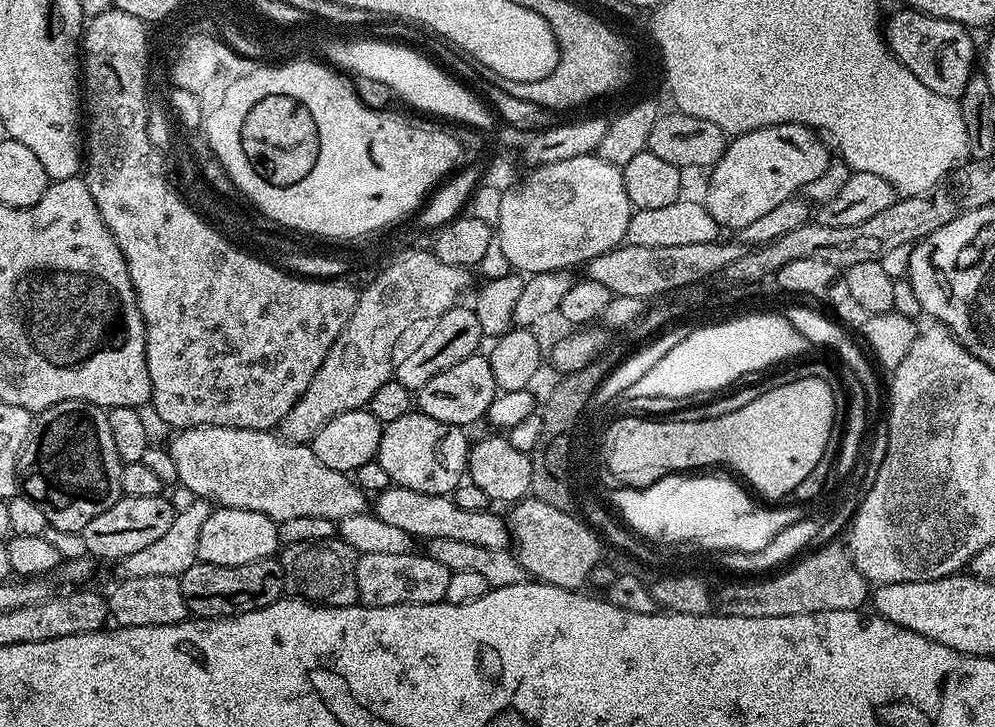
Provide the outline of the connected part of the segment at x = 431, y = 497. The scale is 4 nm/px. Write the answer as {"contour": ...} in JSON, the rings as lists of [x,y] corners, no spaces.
{"contour":[[[395,486],[377,492],[374,496],[374,514],[382,518],[382,522],[398,530],[406,530],[406,534],[414,538],[420,539],[421,536],[424,542],[434,538],[454,538],[454,542],[471,542],[474,546],[486,546],[490,550],[508,548],[510,537],[505,517],[495,516],[494,512],[462,510],[462,506],[452,501],[451,495],[422,494],[418,490]]]}

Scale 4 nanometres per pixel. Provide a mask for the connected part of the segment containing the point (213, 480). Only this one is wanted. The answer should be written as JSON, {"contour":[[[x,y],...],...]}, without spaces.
{"contour":[[[202,426],[177,431],[173,436],[176,437],[172,444],[167,445],[167,450],[174,458],[174,466],[178,466],[180,484],[188,487],[193,492],[193,497],[226,508],[254,510],[277,522],[286,518],[330,518],[339,522],[342,518],[350,518],[369,507],[369,497],[354,483],[351,475],[330,470],[330,466],[322,466],[311,446],[294,444],[275,431]]]}

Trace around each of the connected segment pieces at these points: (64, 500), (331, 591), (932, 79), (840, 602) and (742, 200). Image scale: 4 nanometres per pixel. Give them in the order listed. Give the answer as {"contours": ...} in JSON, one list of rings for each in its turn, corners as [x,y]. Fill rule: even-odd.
{"contours":[[[[71,400],[58,402],[35,413],[28,441],[20,453],[19,471],[22,473],[23,495],[42,506],[42,514],[46,514],[49,529],[83,533],[86,522],[98,518],[102,510],[110,510],[110,506],[120,500],[123,469],[124,464],[118,458],[118,450],[114,450],[114,437],[110,435],[110,422],[105,409],[90,402]]],[[[339,538],[287,545],[278,559],[284,571],[284,587],[293,597],[325,608],[350,608],[359,601],[356,551]]],[[[905,6],[889,20],[887,17],[882,31],[884,41],[896,59],[906,65],[910,74],[922,82],[922,86],[930,86],[934,94],[959,97],[977,67],[978,44],[976,48],[972,41],[973,33],[953,20],[944,20],[941,16],[932,16],[929,12],[919,12],[917,8]]],[[[832,544],[812,554],[807,553],[796,563],[787,567],[784,573],[768,580],[746,582],[744,584],[728,584],[717,590],[714,602],[721,615],[744,618],[778,618],[796,617],[798,614],[825,613],[826,610],[859,611],[870,596],[870,584],[852,563],[851,555],[843,545]]],[[[775,124],[759,128],[753,132],[741,132],[735,137],[736,140],[727,145],[722,154],[722,158],[717,164],[712,165],[708,180],[708,193],[702,196],[702,203],[708,209],[709,214],[714,217],[721,229],[739,230],[750,226],[750,222],[755,222],[757,218],[762,218],[778,202],[784,202],[793,197],[799,188],[804,188],[807,184],[815,185],[817,181],[825,175],[828,168],[828,148],[829,145],[819,140],[813,129],[805,124]]]]}

